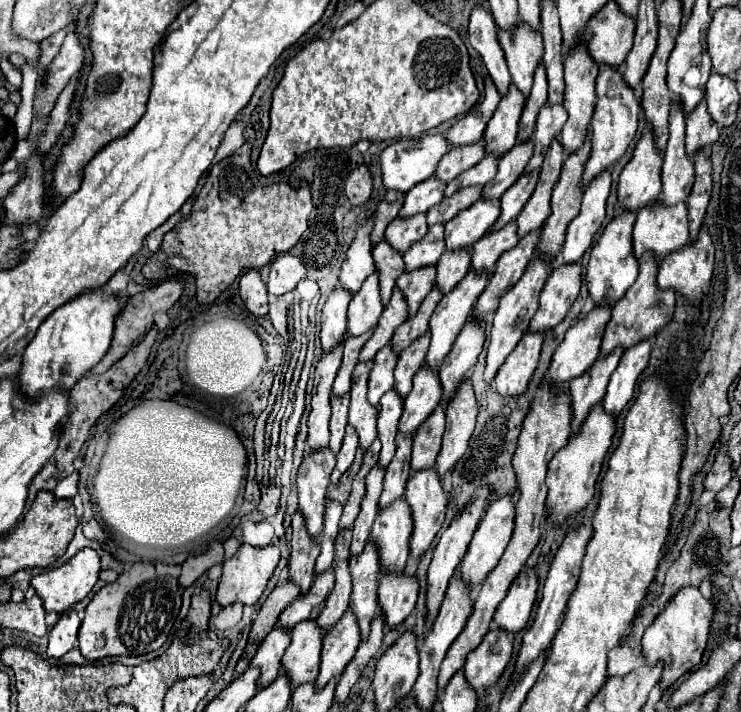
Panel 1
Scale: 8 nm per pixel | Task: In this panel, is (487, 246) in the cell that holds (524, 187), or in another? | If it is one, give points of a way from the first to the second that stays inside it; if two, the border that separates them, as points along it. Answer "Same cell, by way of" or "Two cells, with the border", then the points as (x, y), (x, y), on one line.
Two cells, with the border (491, 231), (500, 230), (509, 222), (516, 221)

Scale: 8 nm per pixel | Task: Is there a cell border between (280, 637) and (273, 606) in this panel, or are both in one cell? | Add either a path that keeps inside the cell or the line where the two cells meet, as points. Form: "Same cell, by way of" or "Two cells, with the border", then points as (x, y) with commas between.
Two cells, with the border (251, 665), (259, 644), (263, 642), (278, 623)

